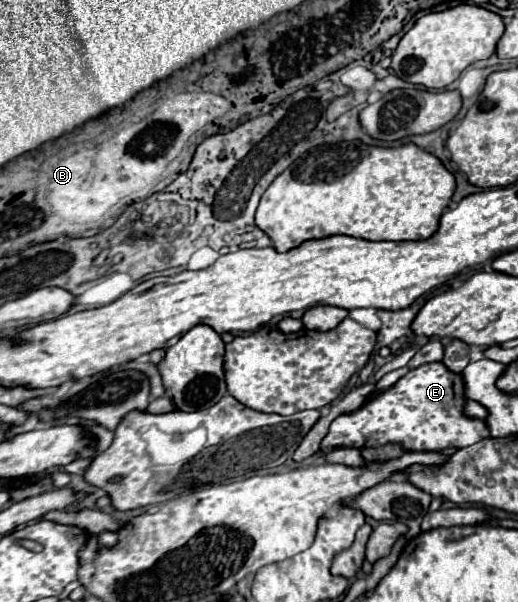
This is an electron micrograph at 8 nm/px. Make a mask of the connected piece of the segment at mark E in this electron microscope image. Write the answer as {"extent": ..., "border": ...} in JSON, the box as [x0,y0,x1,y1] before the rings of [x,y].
{"extent":[322,363,490,451],"border":[[[428,363],[428,365],[412,369],[394,387],[376,395],[368,403],[364,403],[356,413],[340,415],[338,419],[334,419],[330,425],[330,433],[322,441],[322,449],[332,449],[332,447],[358,447],[358,449],[362,449],[362,447],[378,447],[384,443],[402,443],[402,447],[408,451],[442,451],[448,447],[462,449],[462,447],[474,445],[476,441],[490,437],[486,423],[480,419],[466,417],[462,413],[462,407],[464,407],[462,377],[450,373],[442,363]]]}

